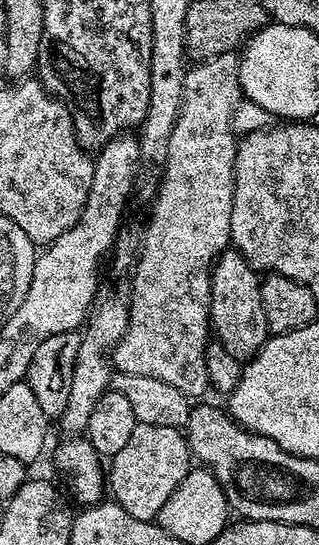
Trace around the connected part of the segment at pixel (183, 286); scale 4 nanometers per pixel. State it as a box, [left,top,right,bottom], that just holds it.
[111,52,243,399]

